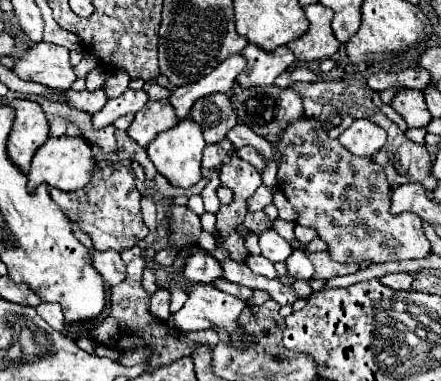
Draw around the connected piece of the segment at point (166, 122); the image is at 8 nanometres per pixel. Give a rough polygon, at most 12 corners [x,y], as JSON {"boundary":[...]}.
{"boundary":[[149,100],[127,128],[147,148],[177,124],[169,100]]}

